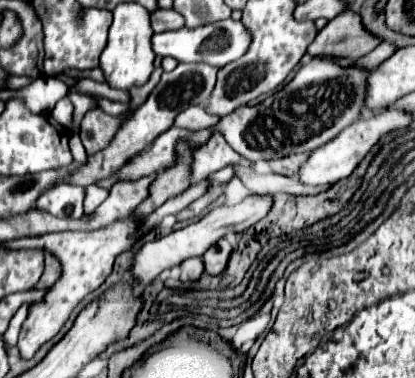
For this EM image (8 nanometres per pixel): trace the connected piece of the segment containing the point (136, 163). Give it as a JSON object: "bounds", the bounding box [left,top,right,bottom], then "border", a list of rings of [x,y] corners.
{"bounds":[96,127,188,189],"border":[[[170,127],[168,131],[158,135],[148,149],[134,155],[134,159],[124,163],[114,175],[100,179],[96,185],[102,189],[110,189],[118,181],[136,181],[140,177],[158,173],[158,169],[164,169],[170,161],[174,161],[174,145],[176,145],[178,137],[182,137],[186,133],[188,133],[188,129]]]}

